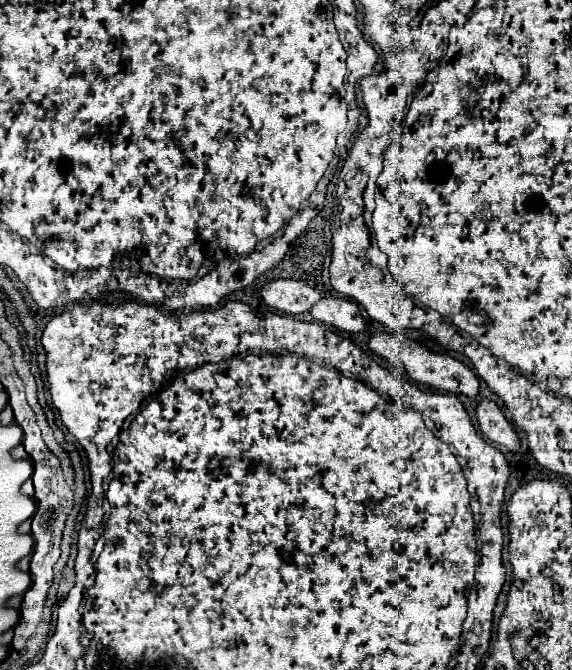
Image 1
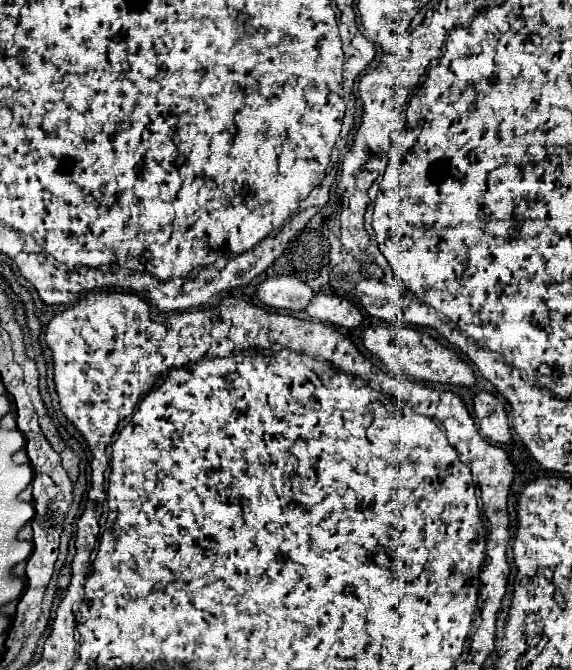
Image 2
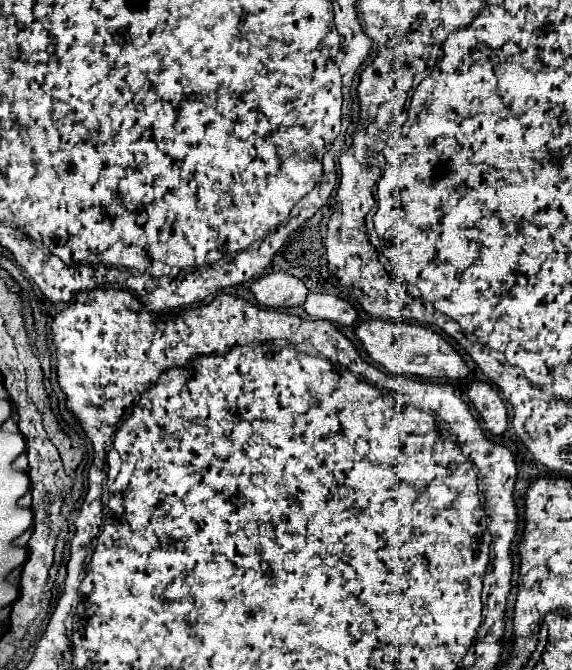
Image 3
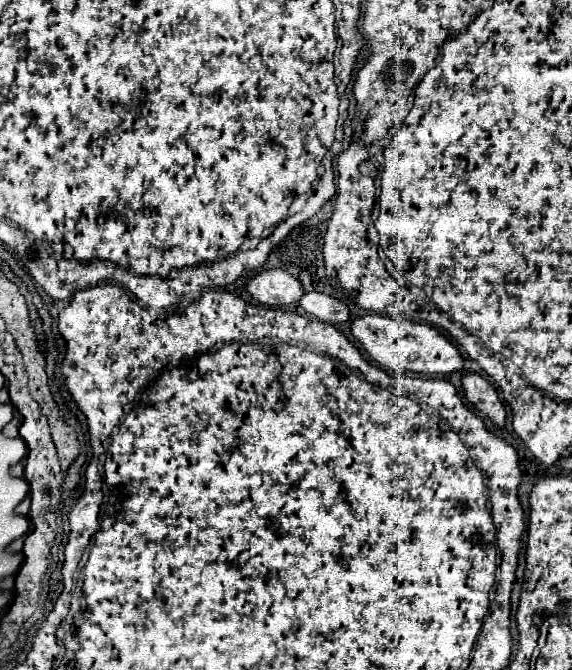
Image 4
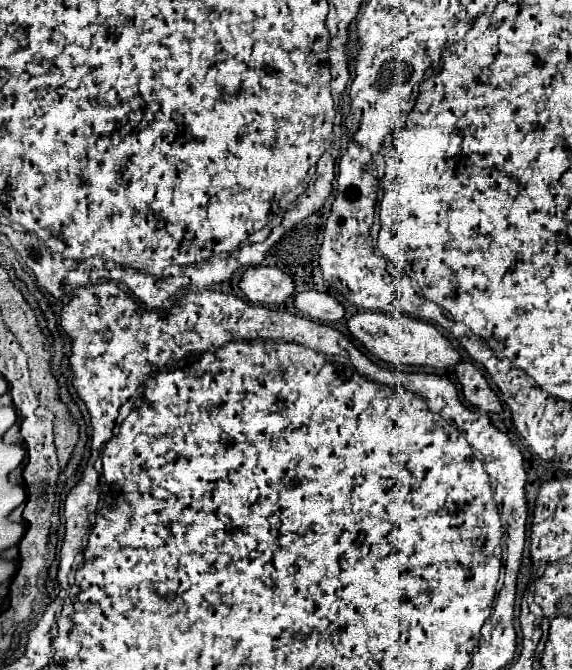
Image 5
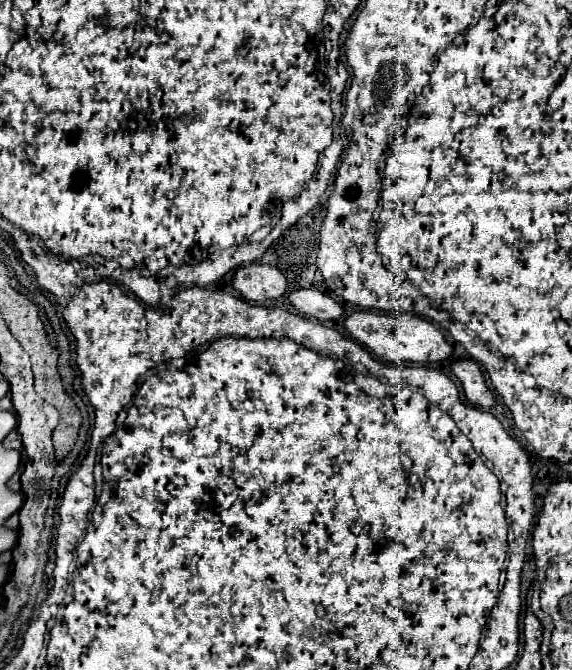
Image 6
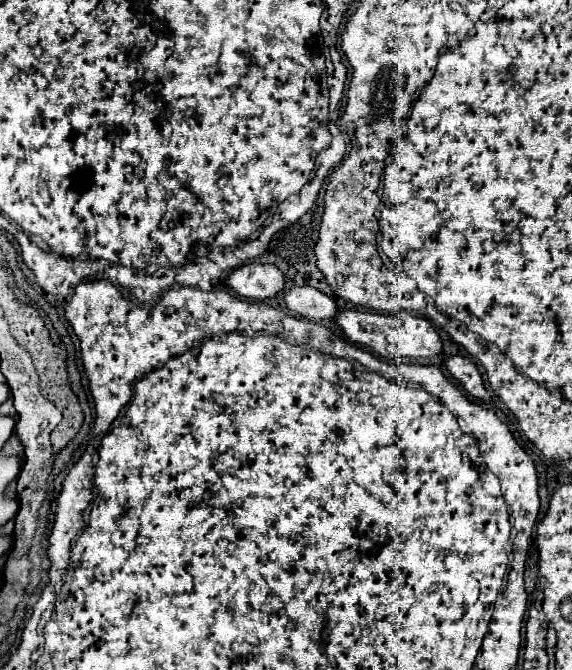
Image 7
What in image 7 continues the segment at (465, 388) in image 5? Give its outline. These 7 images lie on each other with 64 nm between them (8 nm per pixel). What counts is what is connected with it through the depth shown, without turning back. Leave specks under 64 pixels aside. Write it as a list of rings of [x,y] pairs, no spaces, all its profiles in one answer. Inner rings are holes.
[[[450,356],[450,358],[444,360],[444,366],[466,388],[466,392],[470,396],[480,398],[480,400],[488,400],[490,398],[490,394],[484,388],[484,382],[482,382],[482,376],[480,376],[478,368],[476,368],[476,364],[470,358]]]

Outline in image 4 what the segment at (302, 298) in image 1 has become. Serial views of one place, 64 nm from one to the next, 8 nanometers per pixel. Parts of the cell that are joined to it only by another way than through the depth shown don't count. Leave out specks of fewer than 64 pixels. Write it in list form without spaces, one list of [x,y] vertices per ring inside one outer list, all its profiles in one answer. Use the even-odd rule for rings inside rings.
[[[262,270],[246,282],[250,296],[266,306],[286,306],[304,294],[300,282],[284,270]]]

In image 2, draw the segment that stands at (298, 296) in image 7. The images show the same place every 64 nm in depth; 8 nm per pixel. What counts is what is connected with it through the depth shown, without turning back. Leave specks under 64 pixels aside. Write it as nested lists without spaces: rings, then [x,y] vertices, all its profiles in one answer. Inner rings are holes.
[[[316,294],[310,300],[306,312],[316,320],[322,320],[334,326],[344,326],[344,328],[356,328],[362,322],[360,310],[350,300],[340,296]]]

